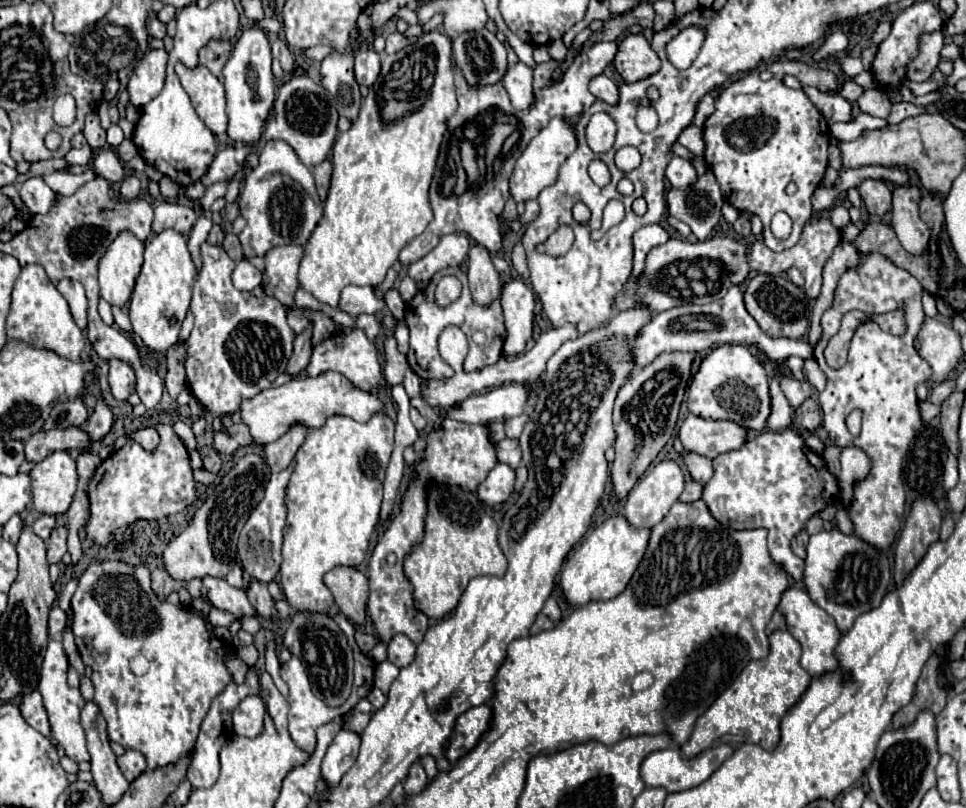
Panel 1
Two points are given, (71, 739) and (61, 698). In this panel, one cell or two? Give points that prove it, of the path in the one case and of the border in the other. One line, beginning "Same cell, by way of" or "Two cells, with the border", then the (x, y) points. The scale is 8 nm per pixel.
Same cell, by way of (64, 727)

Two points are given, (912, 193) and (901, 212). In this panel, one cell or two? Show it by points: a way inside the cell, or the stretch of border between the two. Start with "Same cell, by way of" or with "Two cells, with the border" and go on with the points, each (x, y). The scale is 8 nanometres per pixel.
Same cell, by way of (905, 198)

